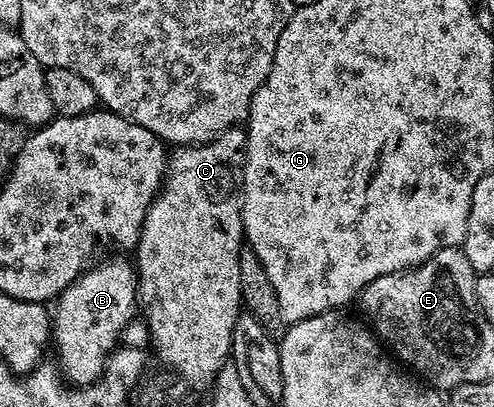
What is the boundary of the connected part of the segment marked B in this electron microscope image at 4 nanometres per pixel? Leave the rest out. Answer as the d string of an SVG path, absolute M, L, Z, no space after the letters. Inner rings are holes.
M132 260L129 261L105 261L94 264L85 270L80 277L73 280L70 285L56 298L57 313L51 317L51 345L57 348L56 364L59 366L64 380L74 386L91 385L101 377L105 369L105 362L118 348L122 340L125 326L134 320L139 313L139 286L137 274Z

